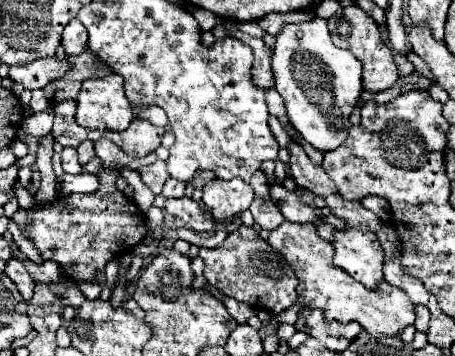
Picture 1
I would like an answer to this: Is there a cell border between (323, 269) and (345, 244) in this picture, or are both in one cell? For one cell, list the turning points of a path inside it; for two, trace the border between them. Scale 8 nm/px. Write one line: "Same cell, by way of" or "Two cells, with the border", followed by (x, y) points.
Two cells, with the border (331, 241), (335, 249), (333, 264), (336, 267), (346, 271), (348, 275), (351, 275), (370, 291), (380, 289), (385, 282)

